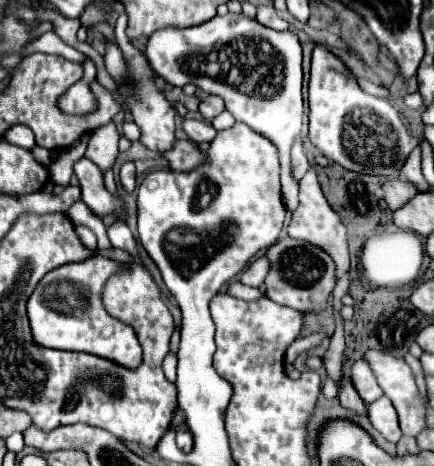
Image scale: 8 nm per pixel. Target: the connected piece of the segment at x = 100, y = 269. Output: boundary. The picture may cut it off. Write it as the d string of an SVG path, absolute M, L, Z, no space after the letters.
M89 257L81 263L61 265L49 271L35 287L27 301L27 317L37 345L67 351L85 351L107 357L123 367L137 367L141 363L141 345L135 331L107 315L101 303L101 289L105 281L117 271L121 263L107 257Z

